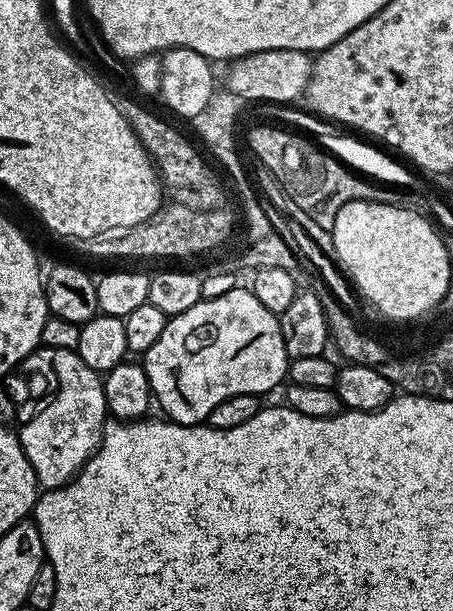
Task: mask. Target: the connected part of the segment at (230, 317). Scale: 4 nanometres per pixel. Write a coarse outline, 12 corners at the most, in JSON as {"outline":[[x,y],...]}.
{"outline":[[232,288],[168,317],[152,399],[200,425],[287,376],[280,319]]}

